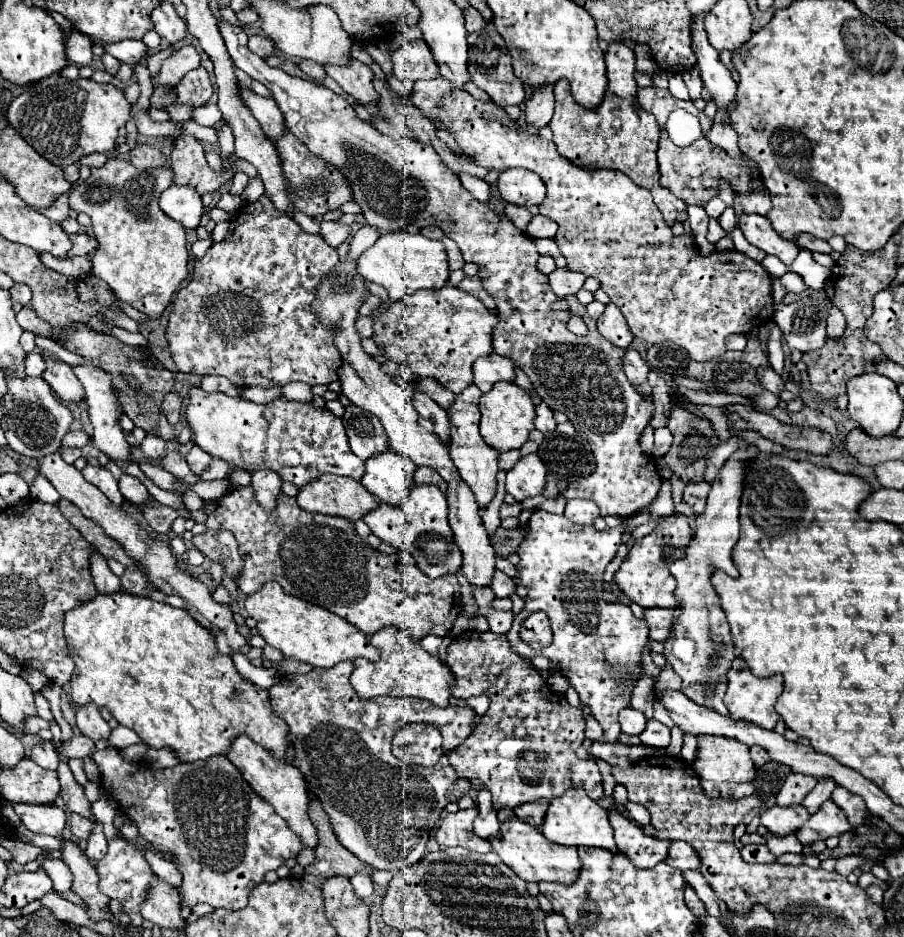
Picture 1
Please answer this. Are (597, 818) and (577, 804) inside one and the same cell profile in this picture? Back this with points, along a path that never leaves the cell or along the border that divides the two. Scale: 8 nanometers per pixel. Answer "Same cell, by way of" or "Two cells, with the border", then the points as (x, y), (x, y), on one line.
Same cell, by way of (588, 820)

